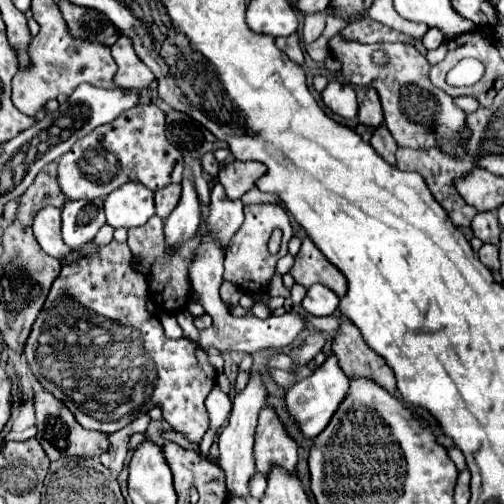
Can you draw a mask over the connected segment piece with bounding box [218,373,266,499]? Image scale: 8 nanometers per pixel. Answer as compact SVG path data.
M252 373L252 379L248 381L246 389L240 391L234 397L234 405L232 405L232 413L228 419L228 425L222 429L222 433L218 435L218 465L226 475L226 487L230 495L248 499L250 497L250 479L256 473L254 467L254 455L252 455L252 447L254 447L254 429L256 429L256 419L258 419L258 411L264 405L264 397L266 397L266 389L262 385L262 381L258 379L258 373Z

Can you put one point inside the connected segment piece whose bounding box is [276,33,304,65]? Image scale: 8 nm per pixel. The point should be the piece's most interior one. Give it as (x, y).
(290, 45)

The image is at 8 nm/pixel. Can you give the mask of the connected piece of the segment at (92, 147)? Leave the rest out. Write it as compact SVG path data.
M150 103L120 113L116 121L100 125L76 141L76 145L58 159L58 183L70 199L96 199L106 197L126 181L140 181L152 191L180 183L182 167L182 153L174 149L164 135L164 111Z

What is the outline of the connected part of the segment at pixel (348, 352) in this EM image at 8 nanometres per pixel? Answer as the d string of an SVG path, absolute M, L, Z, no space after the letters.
M342 319L338 333L332 339L332 353L338 357L338 365L348 377L368 377L390 393L396 391L392 369L384 357L368 347L360 329L350 319Z

